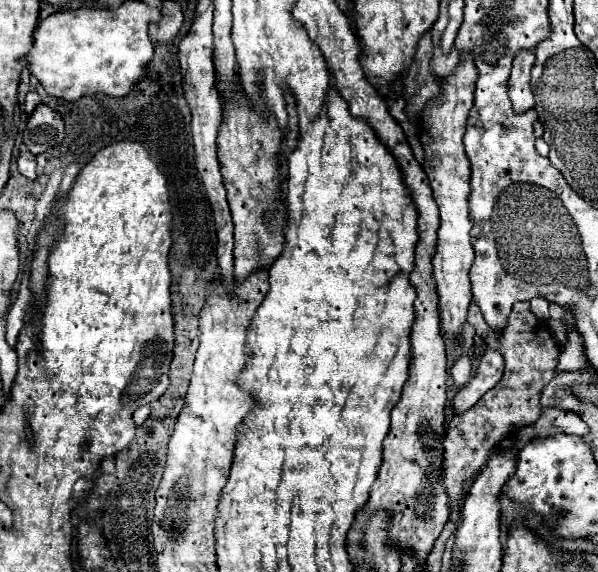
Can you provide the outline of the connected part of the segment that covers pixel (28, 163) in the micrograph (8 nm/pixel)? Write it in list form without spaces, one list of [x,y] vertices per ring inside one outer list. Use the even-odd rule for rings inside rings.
[[[28,150],[20,152],[18,158],[16,158],[16,164],[18,164],[18,172],[22,176],[26,176],[30,180],[36,178],[36,160],[34,160],[34,154],[32,152],[28,152]]]

